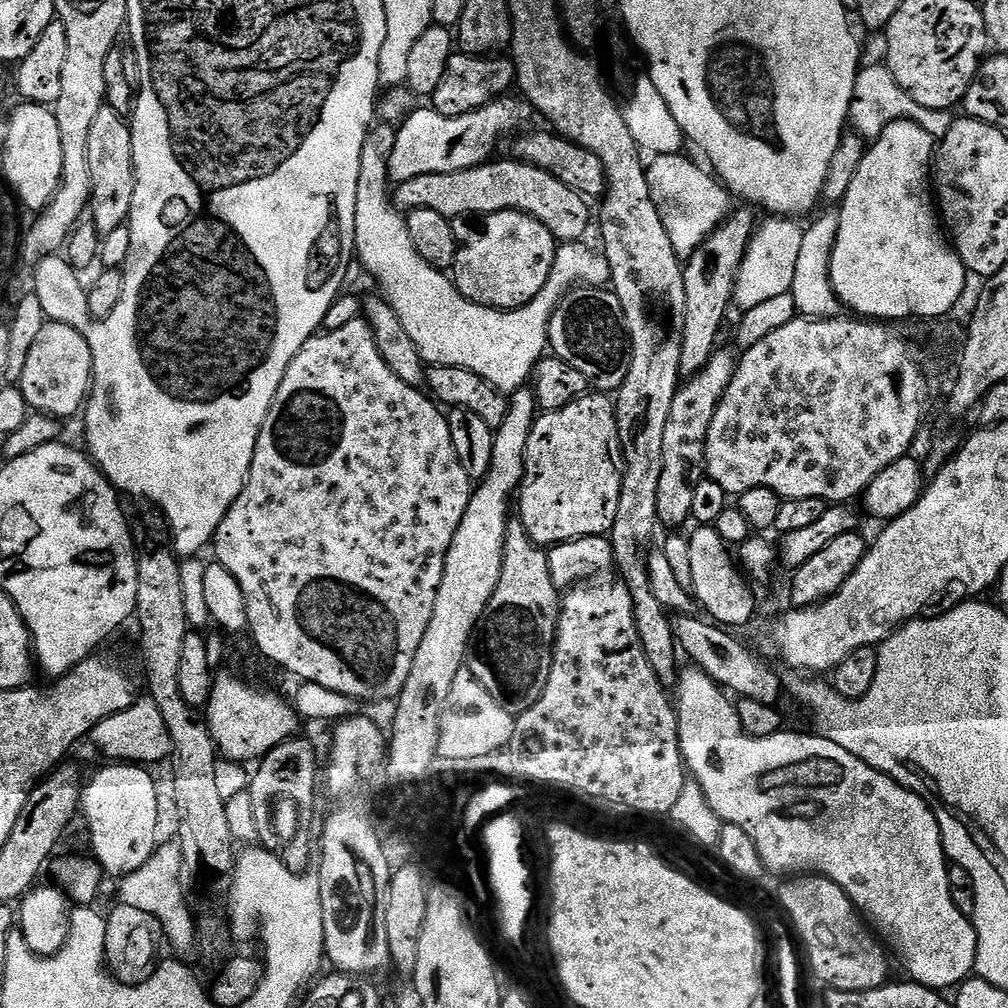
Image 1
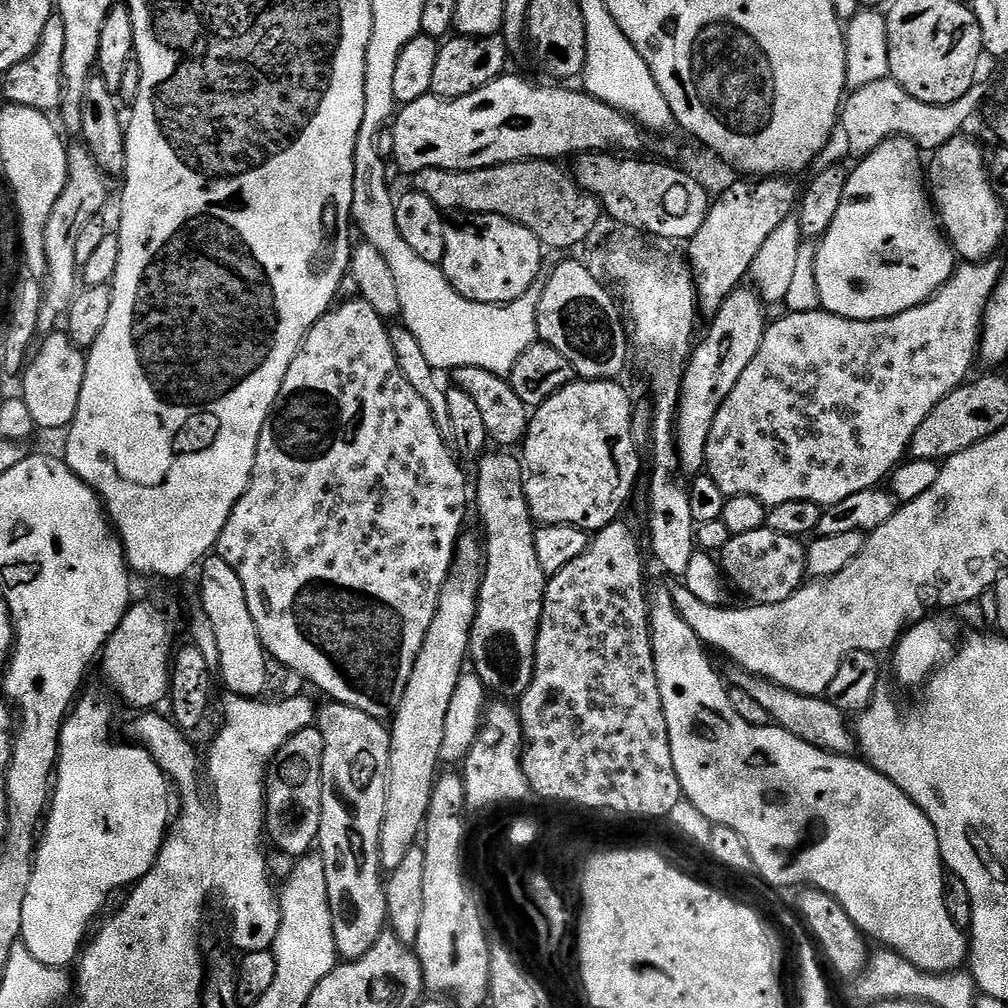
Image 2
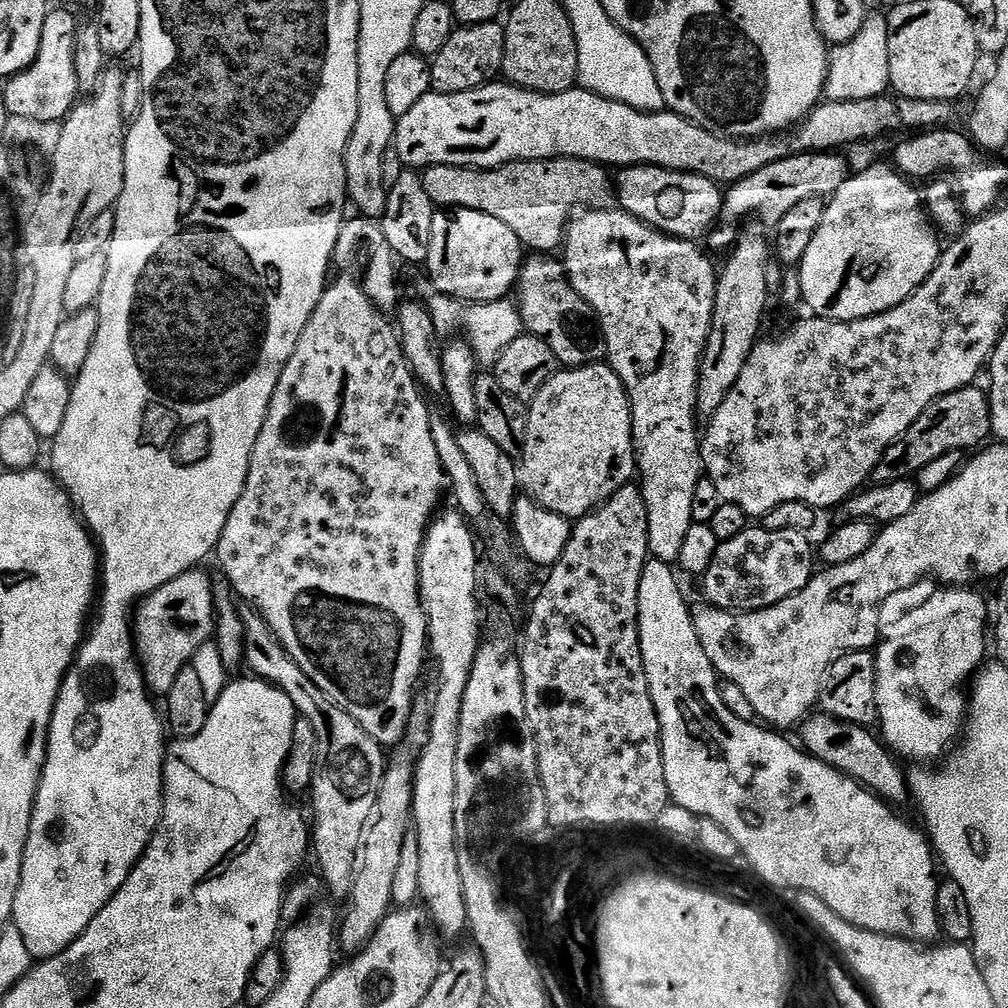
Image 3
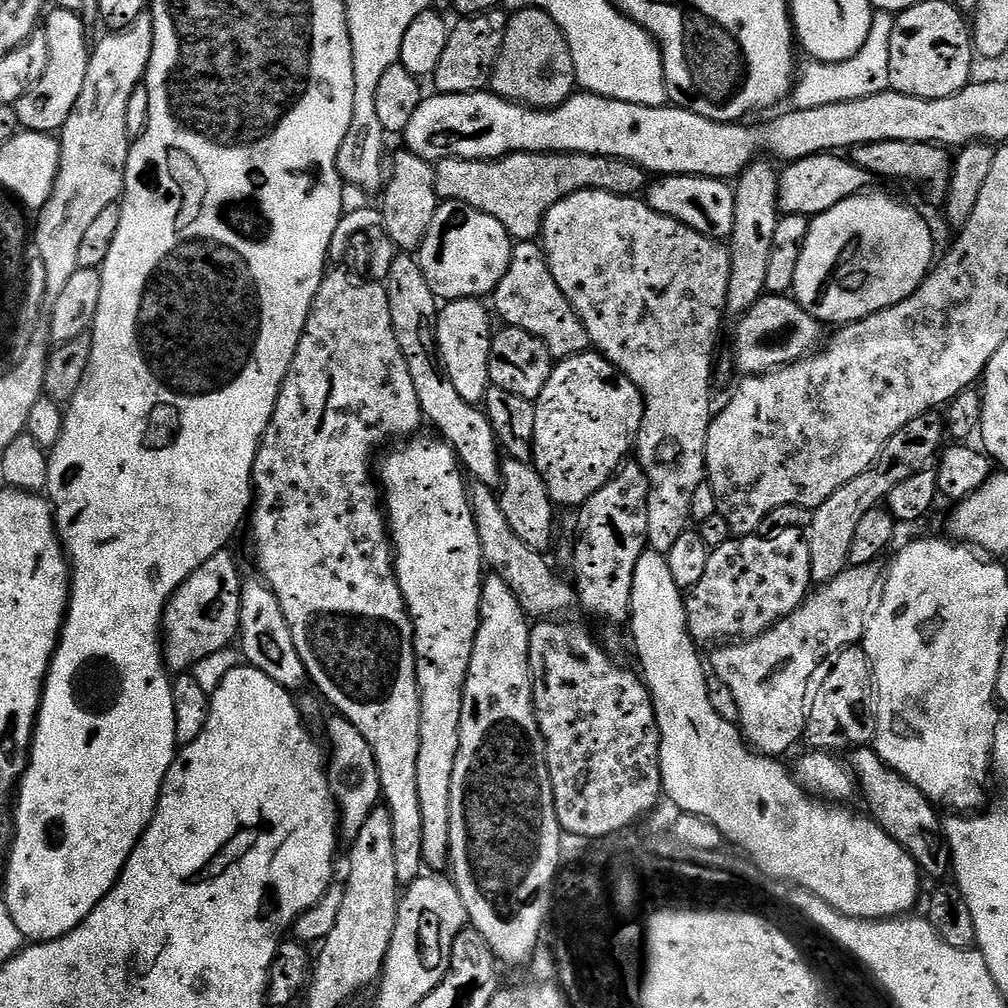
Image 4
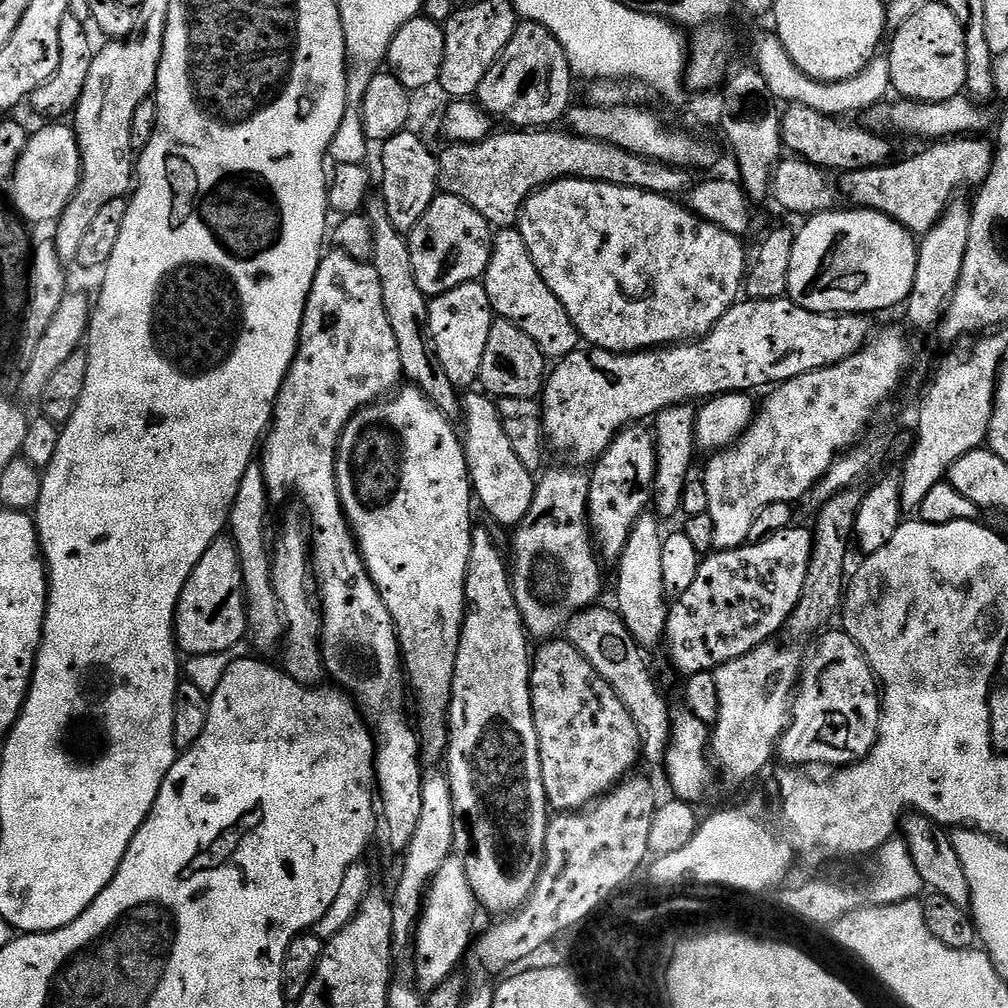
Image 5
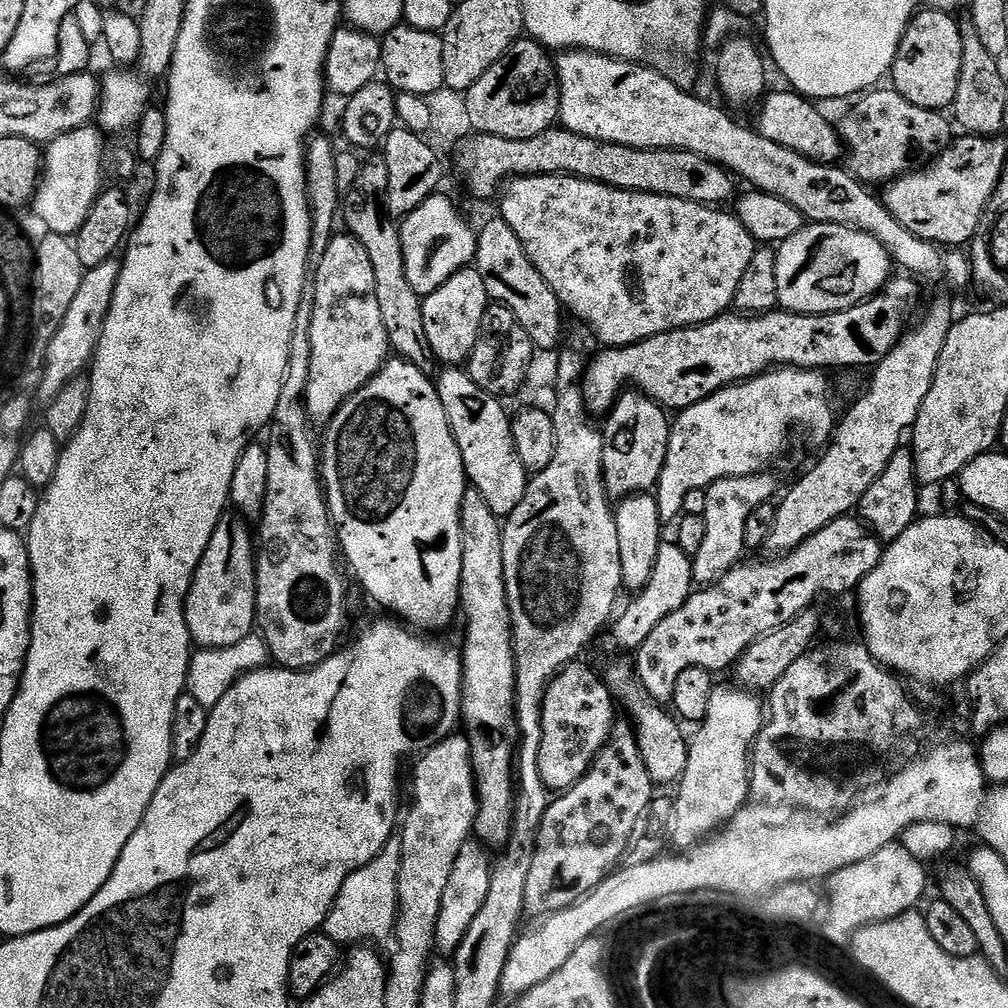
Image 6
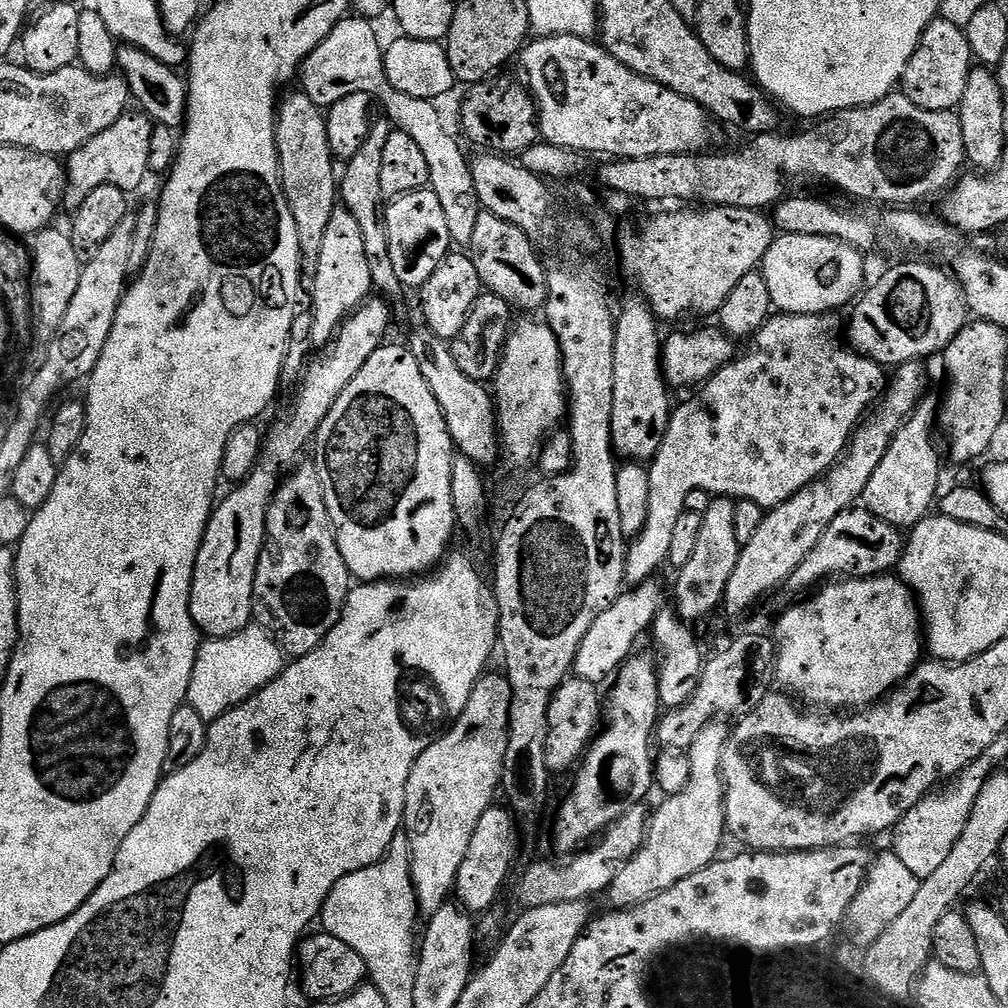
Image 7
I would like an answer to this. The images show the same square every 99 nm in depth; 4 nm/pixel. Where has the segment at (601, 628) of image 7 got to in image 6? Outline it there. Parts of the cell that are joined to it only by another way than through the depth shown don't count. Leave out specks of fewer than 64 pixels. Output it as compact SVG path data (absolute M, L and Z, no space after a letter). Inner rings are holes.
M662 542L658 546L658 558L654 562L650 582L645 588L641 588L635 593L636 604L626 605L624 613L622 613L622 608L611 625L613 642L620 648L629 648L629 650L640 648L642 642L646 642L646 638L650 638L650 630L654 630L654 626L658 626L658 622L662 622L662 618L674 614L674 610L681 608L693 591L692 557L687 556L674 542Z

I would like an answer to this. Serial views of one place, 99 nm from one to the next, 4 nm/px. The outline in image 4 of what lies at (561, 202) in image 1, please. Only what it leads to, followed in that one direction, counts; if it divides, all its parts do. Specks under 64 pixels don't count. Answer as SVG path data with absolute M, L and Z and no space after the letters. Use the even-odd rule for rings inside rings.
M513 152L510 156L501 156L499 160L446 158L435 161L434 167L436 170L434 186L441 201L457 200L466 206L474 206L474 210L482 210L482 214L490 214L490 218L498 218L498 222L506 226L508 235L516 242L535 241L540 235L540 227L544 224L550 206L554 206L554 202L570 194L587 188L600 188L603 192L610 194L639 197L650 183L649 173L634 162L626 162L622 158L591 156L577 152Z

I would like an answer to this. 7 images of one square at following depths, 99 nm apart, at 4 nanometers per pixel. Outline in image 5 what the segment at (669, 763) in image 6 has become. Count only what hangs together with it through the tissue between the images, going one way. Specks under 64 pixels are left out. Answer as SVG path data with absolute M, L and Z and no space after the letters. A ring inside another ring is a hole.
M598 604L577 612L566 629L566 636L569 643L587 658L630 710L643 734L641 753L645 761L661 765L667 759L668 749L671 747L672 713L670 714L670 708L648 670L643 647L630 634L619 613L609 608Z

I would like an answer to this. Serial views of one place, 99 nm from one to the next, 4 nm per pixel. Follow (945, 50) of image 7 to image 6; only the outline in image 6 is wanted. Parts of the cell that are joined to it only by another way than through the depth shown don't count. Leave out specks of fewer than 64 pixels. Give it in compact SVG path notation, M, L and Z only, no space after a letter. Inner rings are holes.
M921 10L913 16L904 32L896 60L890 73L891 87L906 102L933 110L953 107L958 94L959 72L962 70L962 34L955 15Z

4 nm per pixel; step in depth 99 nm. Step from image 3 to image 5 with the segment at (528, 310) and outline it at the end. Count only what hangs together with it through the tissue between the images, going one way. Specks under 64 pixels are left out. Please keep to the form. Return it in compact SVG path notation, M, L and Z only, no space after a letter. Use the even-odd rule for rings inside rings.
M519 227L501 228L492 237L492 257L482 277L486 294L490 298L493 313L501 320L514 322L518 330L523 330L538 342L538 350L542 350L544 359L549 362L565 360L571 352L581 347L580 332L570 322L570 314L554 298L554 290L542 282L542 274L538 274L538 266L534 266L534 258L530 258L530 250L526 250L526 242L522 242Z

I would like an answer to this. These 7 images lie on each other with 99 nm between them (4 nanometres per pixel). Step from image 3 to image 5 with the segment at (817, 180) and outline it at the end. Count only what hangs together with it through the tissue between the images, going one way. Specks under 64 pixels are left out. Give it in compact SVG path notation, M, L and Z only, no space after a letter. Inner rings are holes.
M953 138L933 143L925 152L909 160L897 159L866 170L845 172L839 177L838 188L857 208L881 212L898 222L908 232L923 234L942 218L949 204L957 199L963 188L979 189L992 169L994 144L988 138Z

